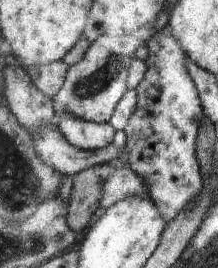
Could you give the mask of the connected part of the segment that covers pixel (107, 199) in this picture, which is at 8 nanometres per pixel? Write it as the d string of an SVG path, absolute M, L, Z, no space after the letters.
M128 167L117 169L104 180L98 205L108 209L111 205L136 194L148 194L143 179Z

